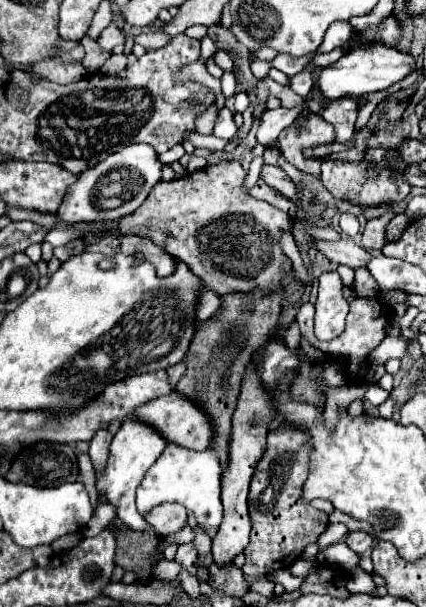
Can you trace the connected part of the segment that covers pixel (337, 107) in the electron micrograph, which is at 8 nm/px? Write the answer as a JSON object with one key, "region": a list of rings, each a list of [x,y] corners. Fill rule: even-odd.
{"region":[[[353,98],[329,102],[329,104],[321,104],[317,100],[310,100],[308,108],[311,112],[323,116],[329,124],[333,124],[339,142],[351,142],[353,130],[355,130],[355,120],[357,120],[357,104],[355,104]]]}

